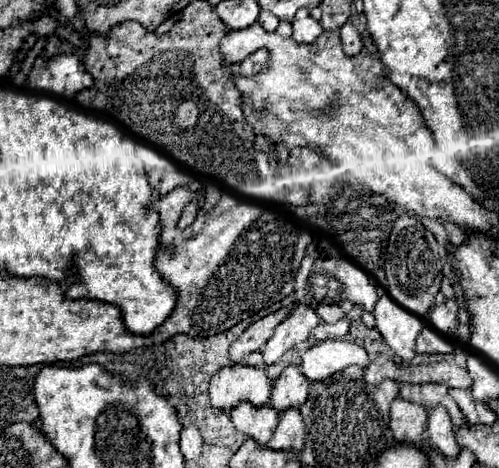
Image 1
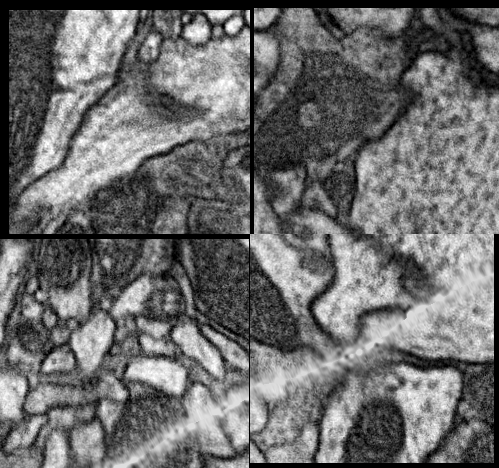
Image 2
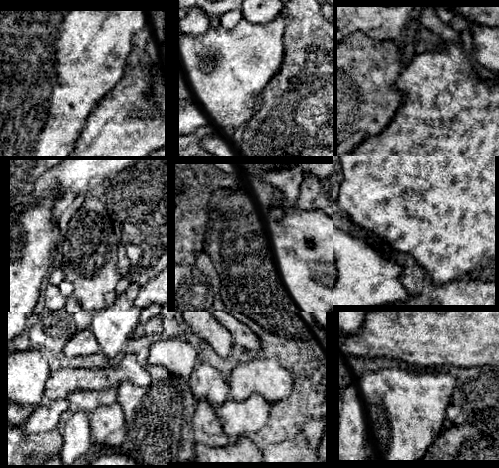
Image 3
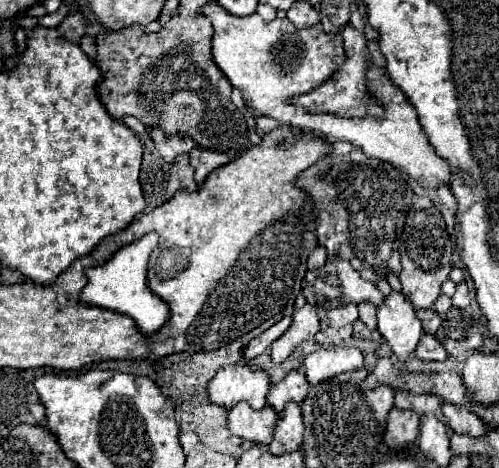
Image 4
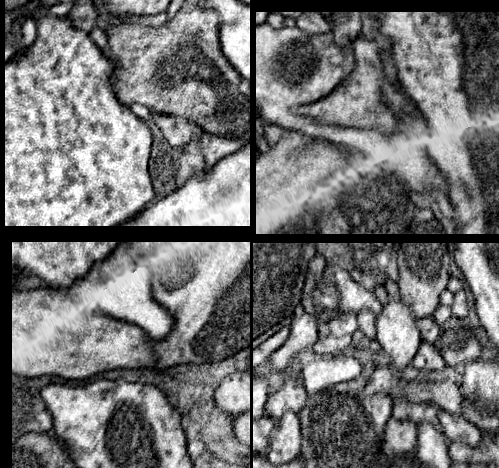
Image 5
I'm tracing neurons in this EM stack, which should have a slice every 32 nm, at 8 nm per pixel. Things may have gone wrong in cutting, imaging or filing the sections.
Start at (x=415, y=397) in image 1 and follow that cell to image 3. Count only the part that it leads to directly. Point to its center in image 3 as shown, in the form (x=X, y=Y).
(x=80, y=402)

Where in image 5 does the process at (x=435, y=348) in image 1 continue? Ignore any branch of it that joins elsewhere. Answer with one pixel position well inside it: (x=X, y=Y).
(x=426, y=358)

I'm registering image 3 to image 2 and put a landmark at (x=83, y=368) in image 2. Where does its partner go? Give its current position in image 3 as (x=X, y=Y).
(x=105, y=354)

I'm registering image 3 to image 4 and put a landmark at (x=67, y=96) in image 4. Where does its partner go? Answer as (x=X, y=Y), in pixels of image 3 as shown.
(x=427, y=106)

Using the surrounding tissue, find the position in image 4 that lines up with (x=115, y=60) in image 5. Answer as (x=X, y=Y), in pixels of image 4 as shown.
(x=106, y=71)

